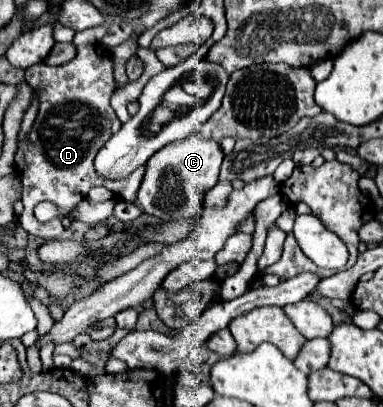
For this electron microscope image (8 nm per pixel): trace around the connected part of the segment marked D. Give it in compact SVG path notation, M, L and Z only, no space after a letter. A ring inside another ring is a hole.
M102 44L78 46L78 54L72 62L64 66L38 64L27 68L25 81L38 94L40 106L34 126L26 136L26 148L18 152L16 174L22 180L22 204L24 204L24 212L18 218L20 226L32 236L44 240L59 239L64 232L61 219L40 224L34 218L32 210L38 202L48 200L56 204L65 214L76 206L76 202L84 200L90 188L94 186L104 186L116 198L134 202L143 179L145 165L134 171L136 178L124 180L106 180L98 176L98 172L94 170L94 156L120 126L114 110L110 108L110 96L116 88L110 50L106 50ZM30 136L34 138L38 136L38 140L42 140L42 146L40 142L34 142Z

